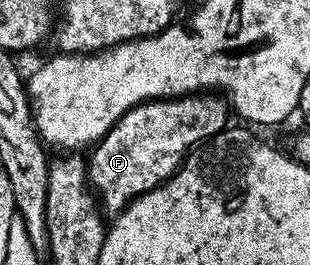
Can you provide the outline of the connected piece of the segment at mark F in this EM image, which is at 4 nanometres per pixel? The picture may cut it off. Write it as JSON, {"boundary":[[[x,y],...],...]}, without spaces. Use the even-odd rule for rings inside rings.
{"boundary":[[[217,92],[183,94],[180,98],[155,98],[152,102],[141,102],[131,107],[101,137],[100,142],[92,147],[93,156],[89,156],[87,160],[89,185],[99,199],[102,211],[106,215],[116,216],[140,194],[146,194],[156,186],[162,186],[180,168],[190,150],[200,146],[208,138],[220,134],[230,125],[229,114],[231,118],[230,103]]]}

